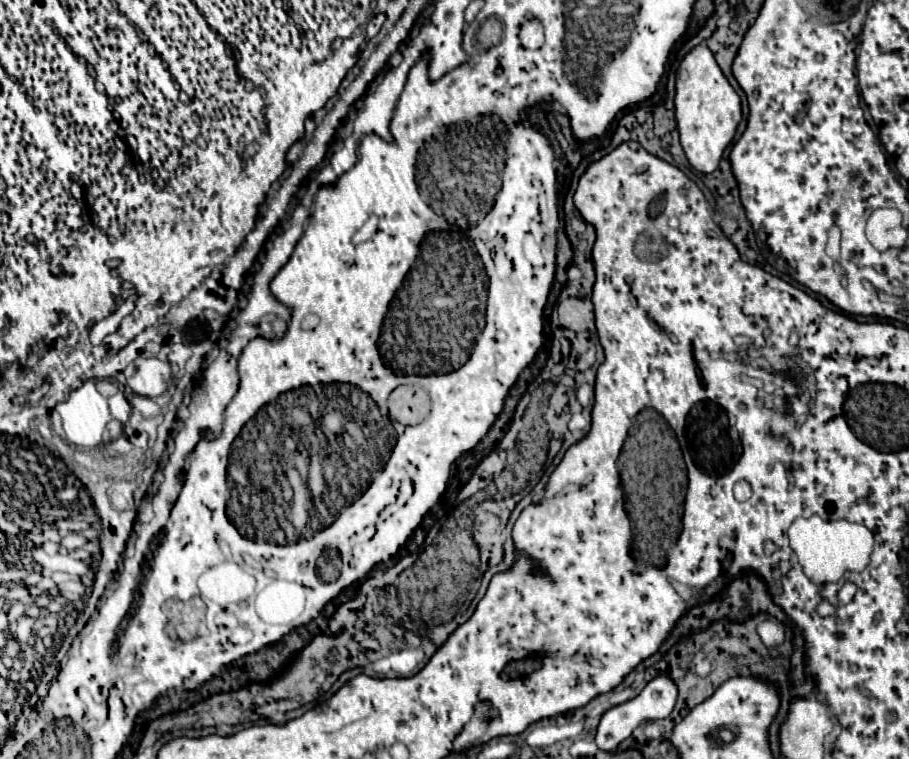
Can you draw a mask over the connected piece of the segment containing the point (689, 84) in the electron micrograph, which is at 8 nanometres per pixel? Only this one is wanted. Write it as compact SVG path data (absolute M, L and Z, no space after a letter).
M701 44L693 48L681 62L677 72L677 94L675 94L675 118L681 134L681 146L687 160L699 172L715 172L723 150L733 140L737 126L743 118L741 98L723 76L711 50Z

